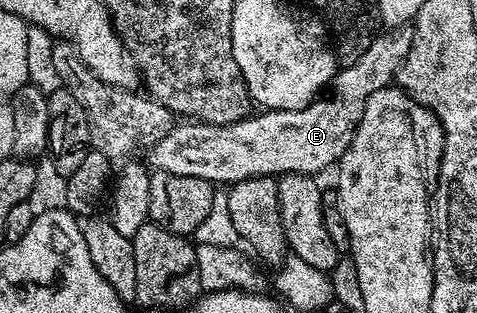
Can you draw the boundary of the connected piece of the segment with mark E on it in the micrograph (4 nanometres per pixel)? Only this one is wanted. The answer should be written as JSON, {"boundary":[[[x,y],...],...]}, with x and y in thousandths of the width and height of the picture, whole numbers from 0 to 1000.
{"boundary":[[[818,86],[795,102],[771,150],[771,163],[763,163],[763,176],[746,188],[746,201],[711,217],[679,304],[669,307],[665,323],[656,323],[635,348],[549,355],[543,358],[543,374],[526,367],[486,399],[367,396],[365,412],[352,419],[344,444],[335,444],[335,457],[312,476],[312,537],[333,553],[403,559],[411,572],[428,572],[442,585],[459,585],[457,578],[488,585],[522,565],[581,569],[593,553],[669,559],[667,553],[679,550],[690,527],[692,537],[706,530],[717,511],[738,457],[738,431],[746,431],[746,406],[763,367],[763,342],[771,316],[780,316],[788,291],[811,281],[832,249],[836,220],[851,204],[851,179],[864,150],[866,121],[868,99],[860,86]]]}

